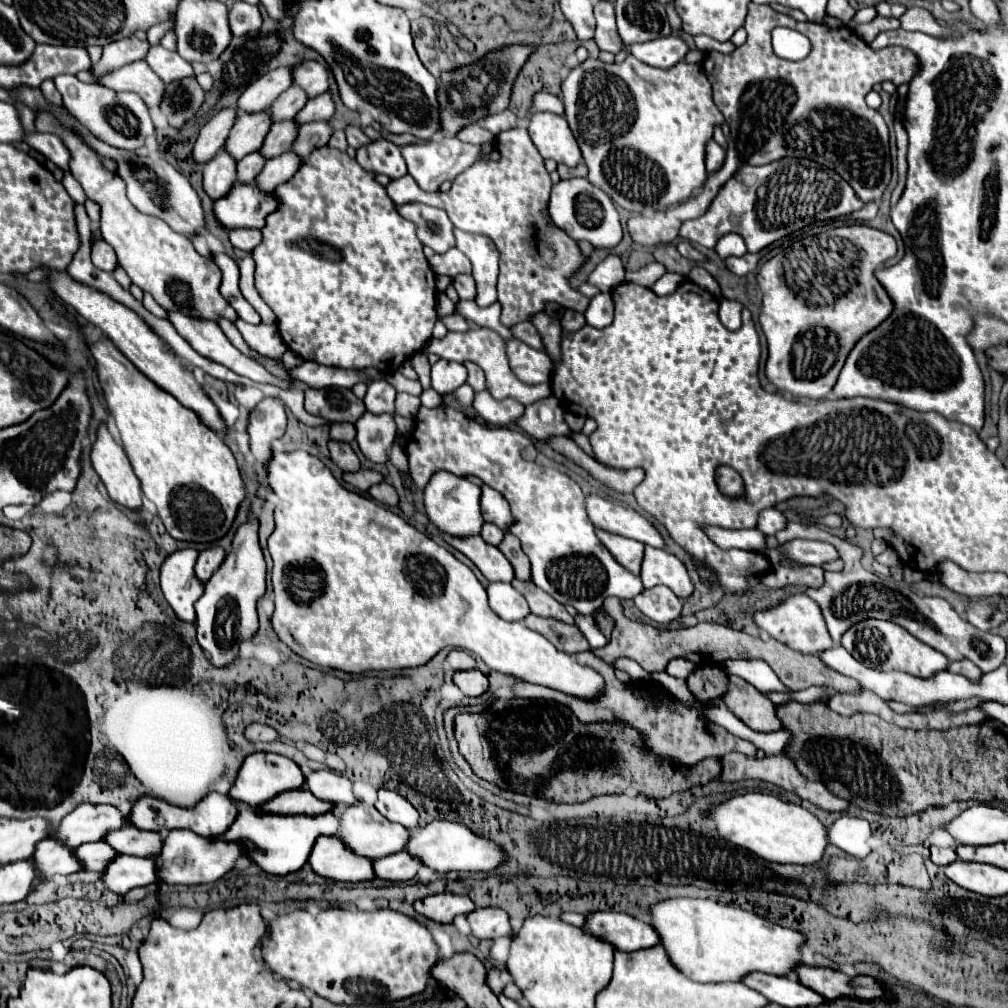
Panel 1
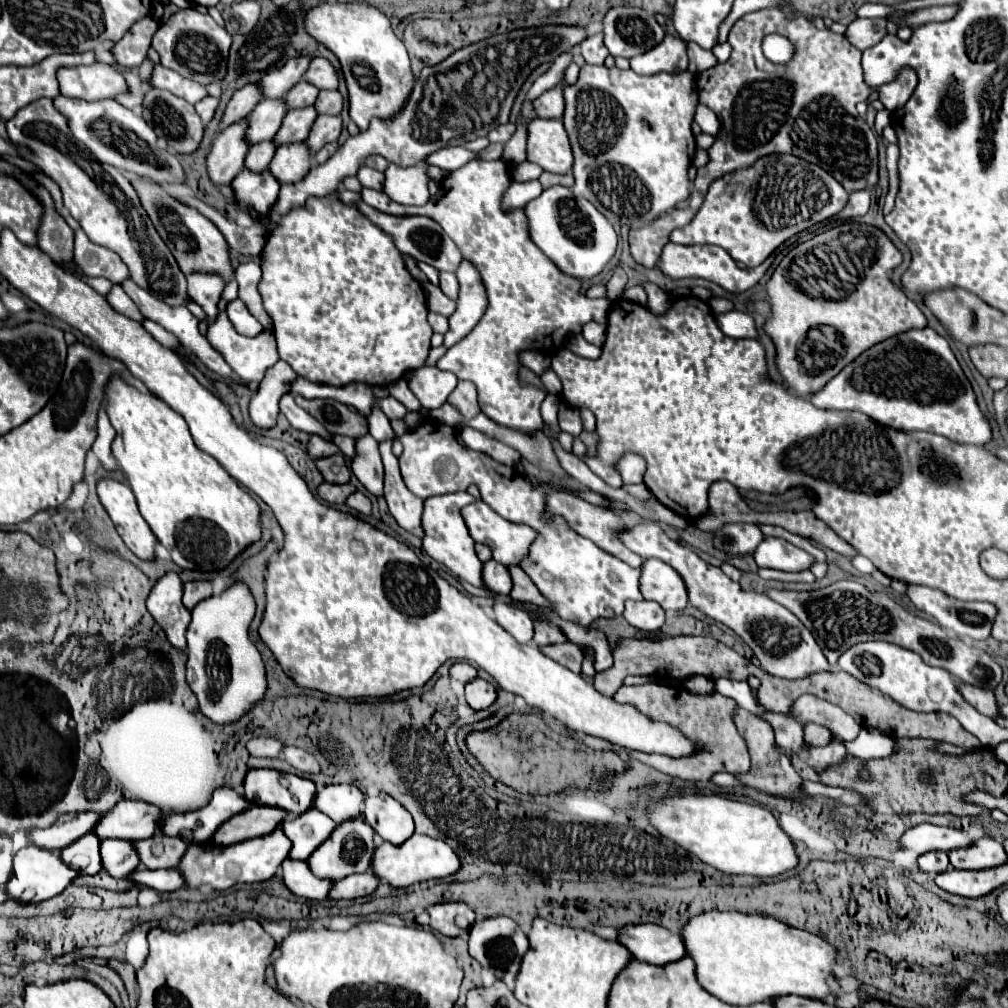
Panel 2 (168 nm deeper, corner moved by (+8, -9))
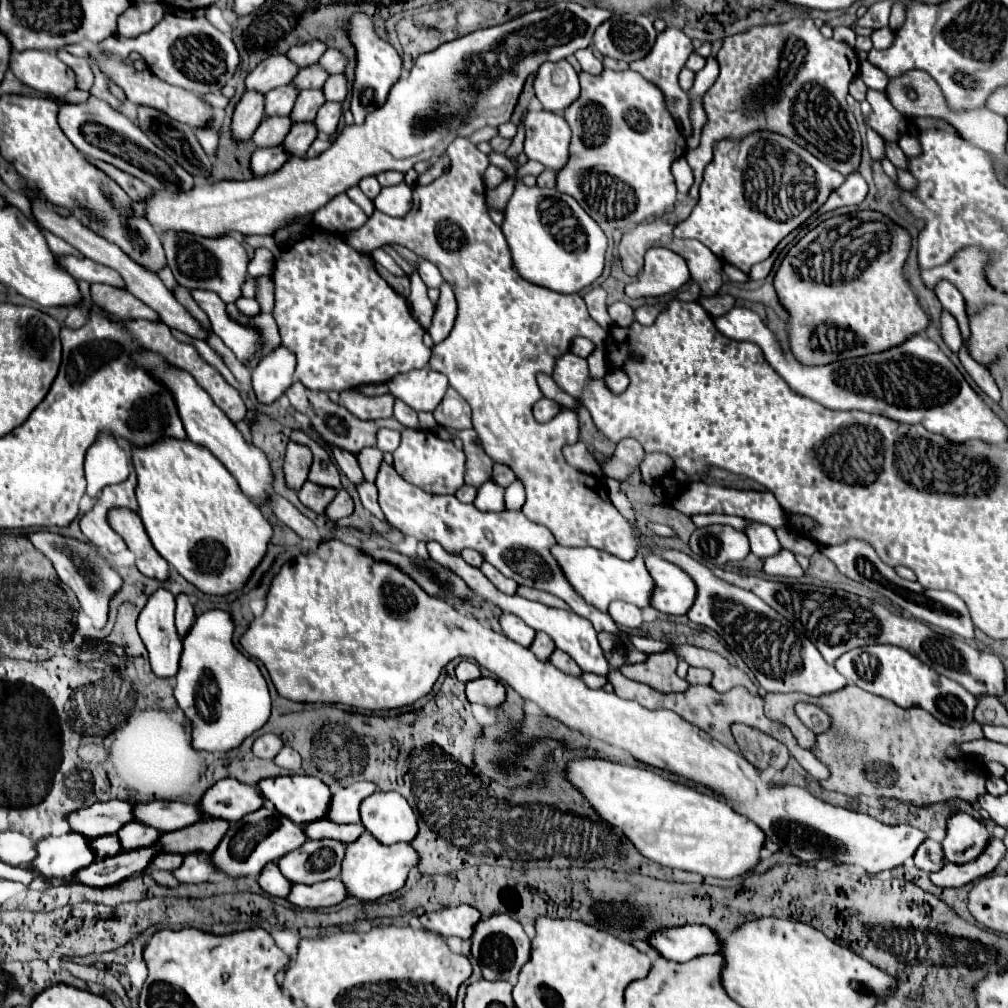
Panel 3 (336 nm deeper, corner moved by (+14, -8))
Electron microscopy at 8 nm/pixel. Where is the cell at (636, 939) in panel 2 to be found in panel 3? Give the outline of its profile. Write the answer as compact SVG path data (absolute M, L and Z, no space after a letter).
M689 924L653 934L651 946L655 946L667 960L677 962L687 962L701 954L721 952L719 936L709 926L703 924Z

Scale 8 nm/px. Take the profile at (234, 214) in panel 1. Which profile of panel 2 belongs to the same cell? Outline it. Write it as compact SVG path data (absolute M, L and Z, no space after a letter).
M241 171L231 181L231 189L233 189L235 205L247 215L257 213L257 223L267 229L271 223L273 203L277 201L281 189L275 177L271 177L269 171L263 171L261 175Z

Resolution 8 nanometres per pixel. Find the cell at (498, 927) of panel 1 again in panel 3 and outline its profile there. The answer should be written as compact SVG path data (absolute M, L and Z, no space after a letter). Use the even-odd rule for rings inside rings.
M493 914L491 918L483 918L475 928L471 944L473 944L471 948L473 958L479 962L483 978L487 980L509 980L515 984L519 970L523 968L523 964L529 960L531 954L531 940L523 932L521 924L509 918L507 914ZM497 960L503 960L503 964L497 964Z

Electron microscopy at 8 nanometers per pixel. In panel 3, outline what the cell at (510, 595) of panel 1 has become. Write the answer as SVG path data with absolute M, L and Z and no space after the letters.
M503 614L501 616L501 628L505 632L507 638L511 638L513 642L529 648L533 644L533 638L535 638L535 630L529 628L521 618L513 616L513 614Z

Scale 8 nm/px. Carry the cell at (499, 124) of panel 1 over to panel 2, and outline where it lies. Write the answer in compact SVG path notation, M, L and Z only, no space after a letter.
M505 123L505 125L497 125L495 129L491 129L487 139L491 143L507 143L513 133L515 133L515 125L513 123Z

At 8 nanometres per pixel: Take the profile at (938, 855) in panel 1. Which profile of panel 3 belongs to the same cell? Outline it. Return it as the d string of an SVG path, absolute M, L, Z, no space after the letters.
M931 838L923 840L923 844L915 852L915 864L917 864L917 868L921 868L925 872L941 870L941 866L945 864L941 844L935 842L935 840L931 840Z

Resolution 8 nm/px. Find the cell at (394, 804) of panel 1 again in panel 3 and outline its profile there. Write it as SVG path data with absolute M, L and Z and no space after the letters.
M375 792L361 804L363 826L381 840L381 844L413 842L419 826L409 802L399 792Z

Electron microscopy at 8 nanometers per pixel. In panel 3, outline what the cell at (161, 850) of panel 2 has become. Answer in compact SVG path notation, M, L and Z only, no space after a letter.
M165 852L165 856L155 856L151 864L161 870L173 872L173 870L177 870L177 868L183 864L183 858L185 858L183 854L167 854L167 852Z

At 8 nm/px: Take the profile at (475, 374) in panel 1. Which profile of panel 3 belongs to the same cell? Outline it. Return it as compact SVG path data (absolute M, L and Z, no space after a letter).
M453 388L447 390L445 400L441 400L441 404L433 410L433 416L437 424L445 428L465 430L471 426L471 408L461 394L453 392Z

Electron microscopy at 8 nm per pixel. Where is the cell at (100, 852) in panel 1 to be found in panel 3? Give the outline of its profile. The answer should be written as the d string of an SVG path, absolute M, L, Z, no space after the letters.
M133 822L133 824L125 824L125 828L121 828L117 832L121 836L121 846L123 850L129 850L129 848L143 848L143 846L149 846L149 844L155 844L157 838L161 836L161 832L153 826L147 826L143 822Z

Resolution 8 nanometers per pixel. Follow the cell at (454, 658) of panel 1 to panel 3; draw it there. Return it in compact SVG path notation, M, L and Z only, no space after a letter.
M461 660L459 666L455 668L455 672L457 672L457 678L461 682L471 682L471 680L477 680L481 676L479 666L475 662L471 662L471 660Z

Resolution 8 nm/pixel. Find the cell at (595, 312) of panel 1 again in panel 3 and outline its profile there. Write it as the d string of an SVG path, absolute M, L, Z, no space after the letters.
M575 338L573 340L573 348L571 348L573 354L577 354L581 358L589 358L593 354L593 350L595 350L595 344L589 342L587 338Z

